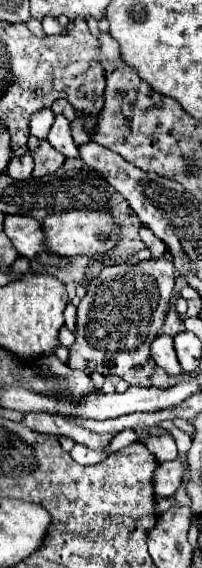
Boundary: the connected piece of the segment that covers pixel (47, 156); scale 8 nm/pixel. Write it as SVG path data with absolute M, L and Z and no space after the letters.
M30 136L28 138L28 150L34 158L34 170L32 170L34 178L42 178L46 174L52 174L64 164L62 154L58 154L56 150L50 150L50 144L46 140L38 142L34 136Z

